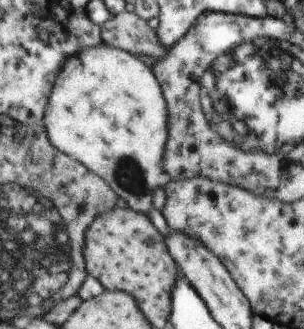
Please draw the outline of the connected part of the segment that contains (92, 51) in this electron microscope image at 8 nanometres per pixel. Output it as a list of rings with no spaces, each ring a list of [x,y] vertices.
[[[105,43],[99,45],[99,47],[87,47],[79,55],[69,57],[65,61],[63,69],[59,71],[57,81],[55,81],[55,87],[53,87],[53,93],[49,97],[49,105],[47,105],[43,122],[45,127],[47,127],[47,133],[50,135],[51,143],[54,143],[55,147],[58,147],[72,158],[81,161],[85,167],[90,168],[91,171],[94,171],[97,175],[107,180],[107,183],[111,185],[111,189],[128,203],[129,208],[141,213],[149,213],[153,209],[153,193],[155,193],[155,189],[157,187],[164,187],[169,180],[165,167],[163,167],[163,157],[165,157],[167,139],[169,139],[170,111],[167,109],[167,100],[165,99],[165,95],[163,95],[161,83],[159,83],[151,66],[149,67],[145,61],[141,61],[139,57],[135,57],[135,55],[124,49],[109,47]]]

